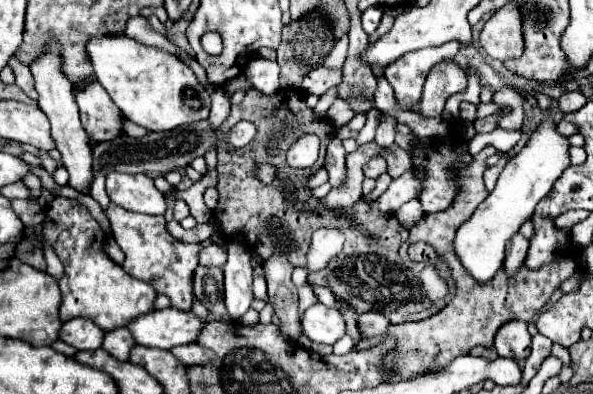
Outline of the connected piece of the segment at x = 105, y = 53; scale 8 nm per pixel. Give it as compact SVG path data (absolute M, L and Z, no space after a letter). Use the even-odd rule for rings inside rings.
M128 36L92 38L86 48L98 82L130 122L150 132L170 132L208 118L210 94L204 86L198 86L194 72L176 56L144 46Z

